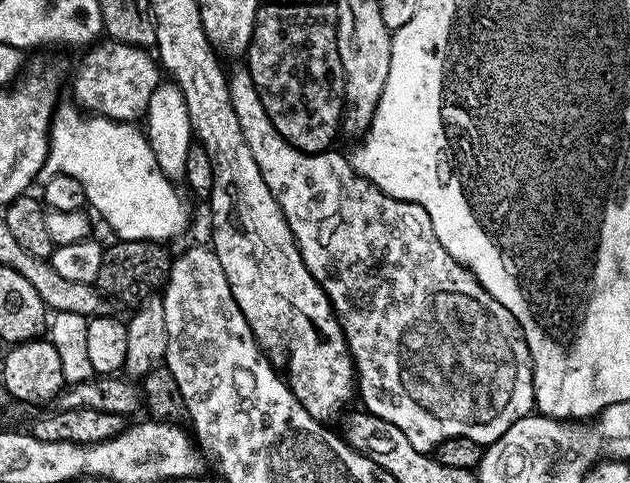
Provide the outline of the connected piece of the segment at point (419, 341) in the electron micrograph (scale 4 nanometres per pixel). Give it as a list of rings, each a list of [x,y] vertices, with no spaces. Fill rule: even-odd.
[[[239,67],[235,73],[229,74],[228,80],[232,107],[236,111],[236,119],[240,119],[240,131],[244,131],[244,143],[248,143],[248,151],[252,151],[252,159],[256,159],[256,167],[260,167],[260,175],[264,175],[264,183],[268,183],[268,191],[272,191],[276,203],[281,207],[282,214],[286,217],[288,227],[296,239],[298,250],[308,271],[314,276],[316,283],[322,285],[322,289],[328,295],[330,305],[338,314],[338,322],[342,325],[342,334],[346,336],[346,342],[350,344],[350,354],[354,356],[356,389],[360,394],[360,401],[362,397],[363,403],[366,404],[362,404],[365,412],[388,420],[393,426],[400,427],[400,430],[404,431],[405,438],[416,447],[417,451],[427,454],[433,454],[442,442],[453,437],[472,439],[476,444],[485,447],[496,439],[500,439],[500,435],[504,435],[504,431],[508,431],[508,427],[512,427],[512,423],[516,423],[516,419],[531,416],[536,405],[534,400],[534,364],[530,358],[528,343],[524,339],[524,331],[518,323],[518,317],[523,310],[514,313],[514,309],[510,309],[510,305],[506,305],[506,301],[500,301],[500,299],[488,295],[488,291],[484,291],[484,287],[475,279],[469,268],[463,267],[454,260],[454,257],[448,253],[436,235],[432,219],[428,211],[424,211],[423,206],[417,205],[415,201],[401,201],[395,197],[389,197],[384,190],[373,185],[367,177],[361,177],[349,160],[345,156],[341,157],[340,154],[334,153],[335,151],[302,153],[296,147],[289,145],[280,135],[280,131],[276,131],[276,127],[272,127],[272,119],[268,119],[268,111],[264,111],[264,103],[260,103],[260,95],[256,91],[256,83],[252,83],[249,69]],[[394,279],[400,279],[402,287],[408,287],[406,283],[410,283],[410,289],[392,289],[392,287],[400,287]],[[396,337],[398,337],[396,357],[402,359],[400,363],[410,363],[404,367],[404,373],[396,373],[396,375],[406,375],[406,377],[396,379],[396,381],[370,381],[370,379],[366,381],[368,361],[378,359],[378,363],[380,363],[380,357],[374,357],[374,353],[384,355],[384,357],[390,355],[390,351],[394,349]]]

